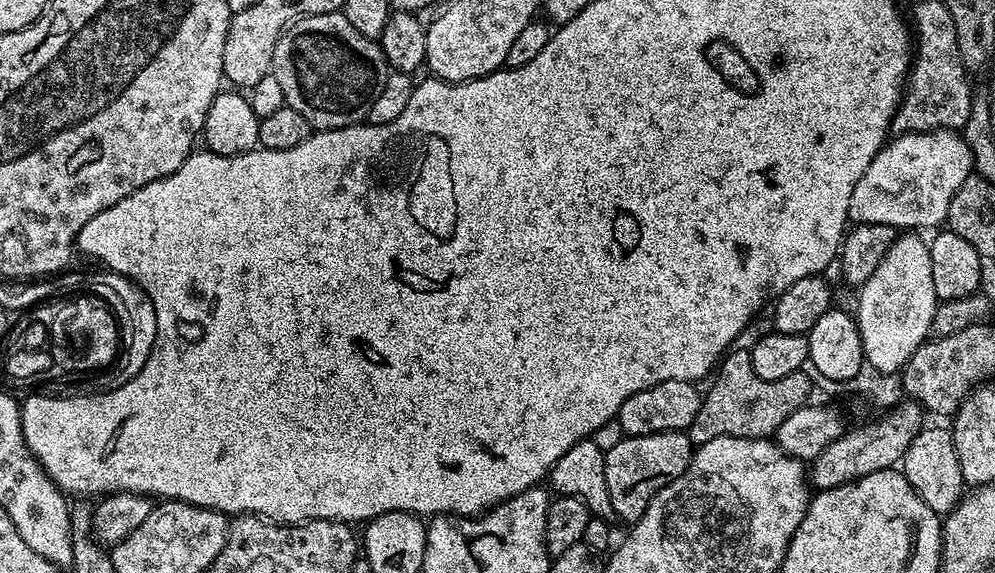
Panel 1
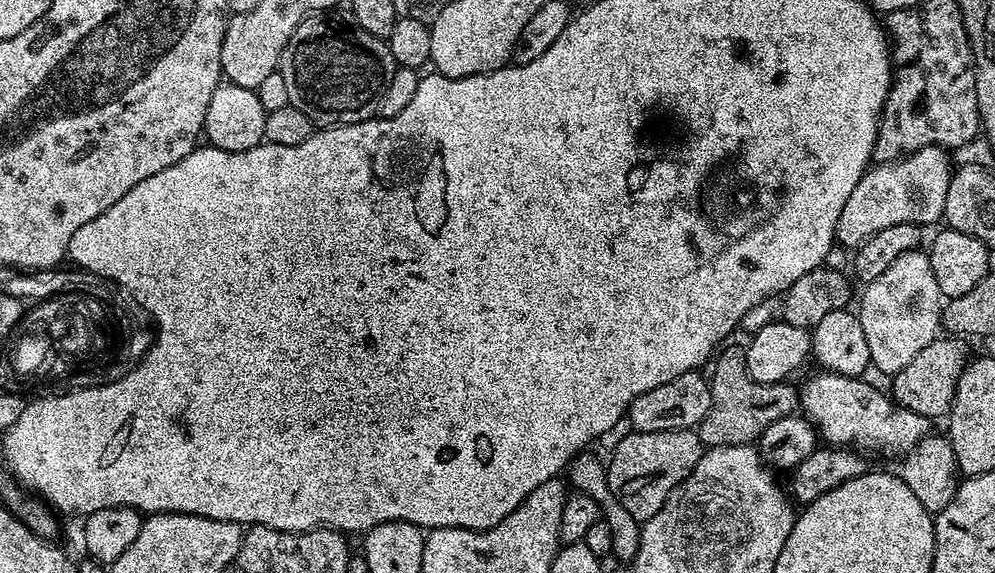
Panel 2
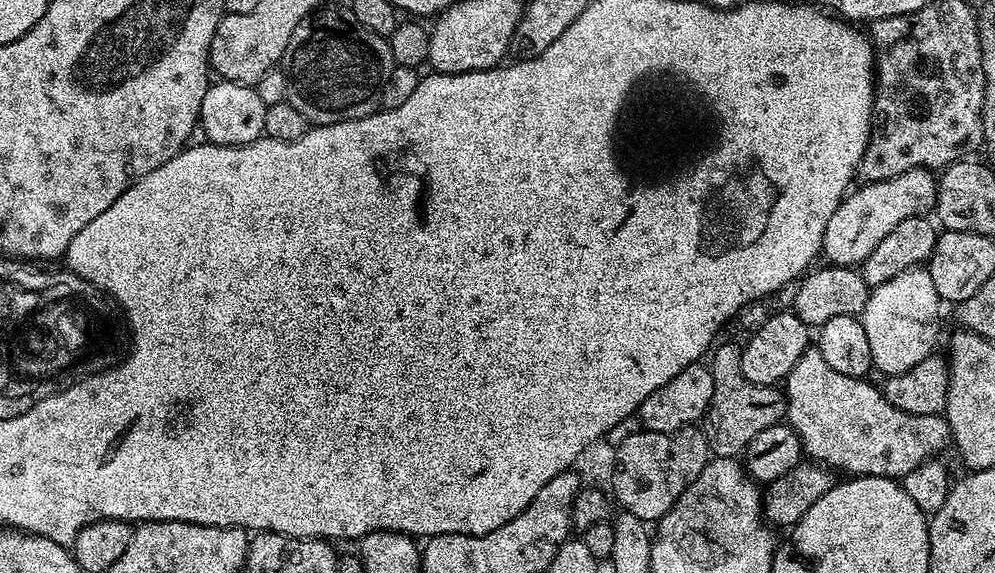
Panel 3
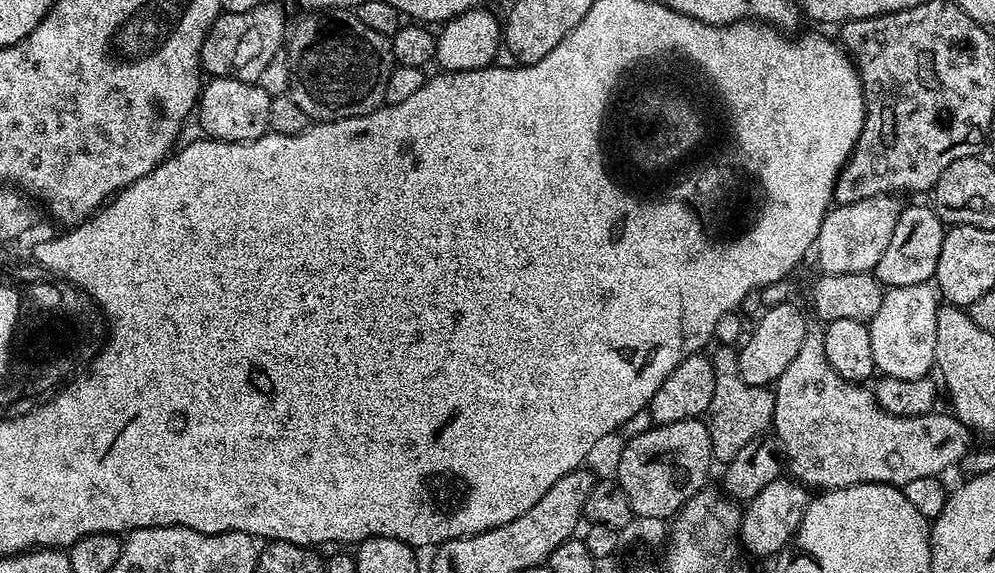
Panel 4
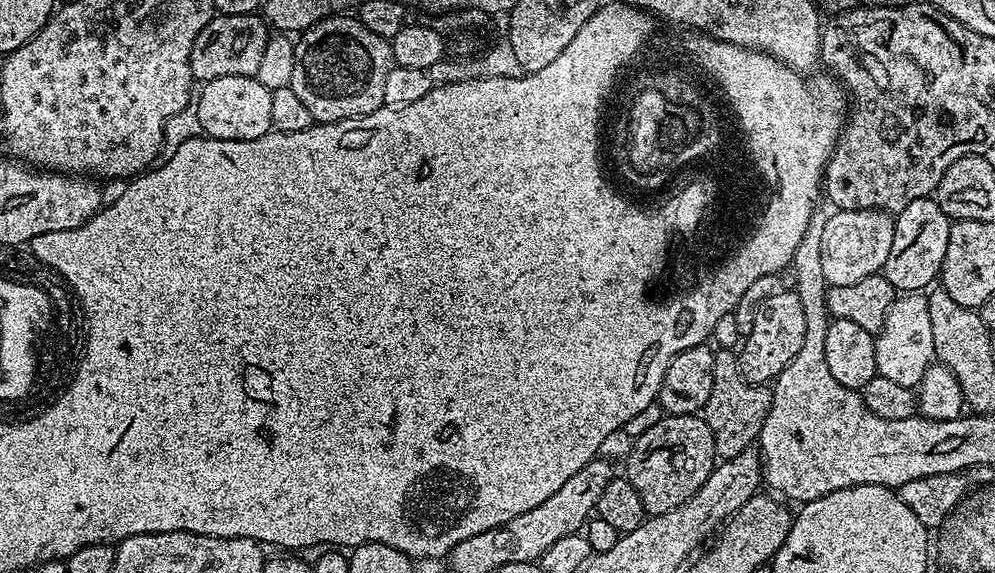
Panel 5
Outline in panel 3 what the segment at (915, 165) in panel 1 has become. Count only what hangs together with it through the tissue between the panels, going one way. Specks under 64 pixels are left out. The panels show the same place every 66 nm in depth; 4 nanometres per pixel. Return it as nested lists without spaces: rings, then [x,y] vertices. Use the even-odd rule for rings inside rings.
[[[915,168],[906,174],[894,178],[879,180],[873,184],[861,183],[855,190],[849,191],[844,201],[834,210],[830,222],[826,222],[826,234],[822,256],[828,264],[859,266],[874,252],[874,246],[898,222],[906,222],[911,216],[923,216],[936,207],[936,186],[938,180],[929,169]],[[857,191],[857,192],[856,192]]]

